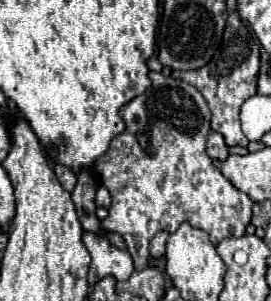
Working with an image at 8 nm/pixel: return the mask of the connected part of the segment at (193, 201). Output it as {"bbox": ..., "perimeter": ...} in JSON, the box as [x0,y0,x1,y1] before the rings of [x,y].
{"bbox":[95,72,253,270],"perimeter":[[[149,72],[149,78],[151,86],[119,110],[119,116],[125,122],[125,130],[111,140],[107,154],[95,160],[95,172],[101,184],[111,194],[109,216],[101,220],[101,230],[117,232],[123,236],[135,270],[143,270],[149,266],[149,242],[157,232],[175,232],[181,222],[187,222],[193,228],[205,230],[211,236],[213,244],[225,238],[239,238],[245,236],[245,228],[251,222],[253,208],[251,198],[235,188],[217,168],[213,168],[213,162],[207,156],[205,144],[211,116],[201,92],[197,92],[197,88],[185,84],[183,80],[163,76],[161,72]]]}

